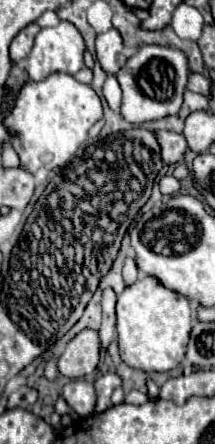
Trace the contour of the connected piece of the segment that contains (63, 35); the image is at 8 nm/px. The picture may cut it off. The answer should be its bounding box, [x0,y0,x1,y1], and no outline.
[27,22,85,80]

